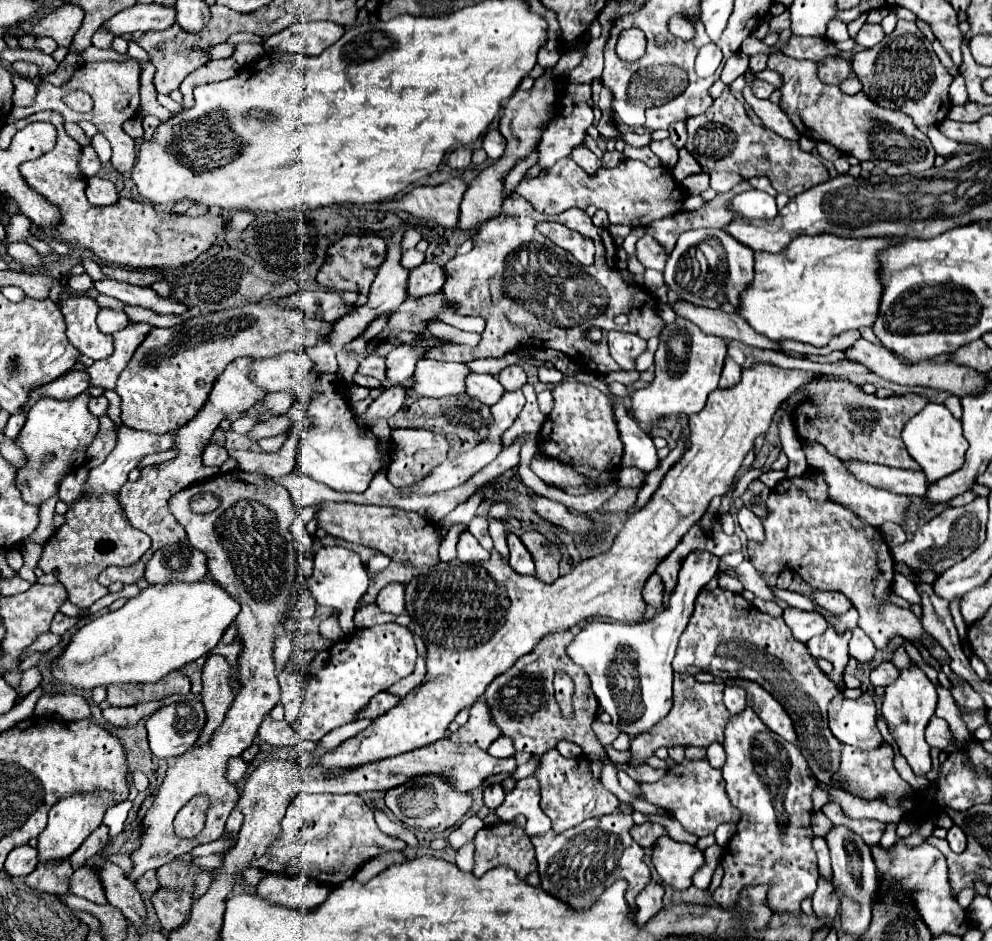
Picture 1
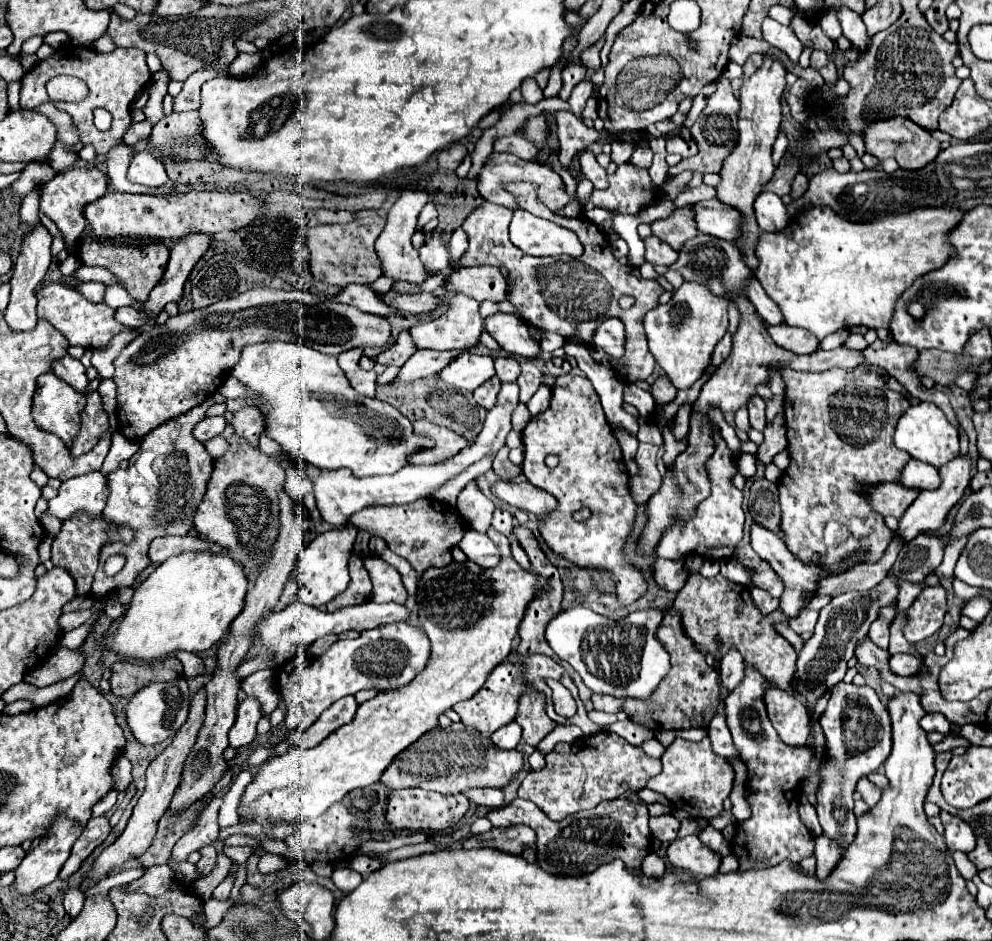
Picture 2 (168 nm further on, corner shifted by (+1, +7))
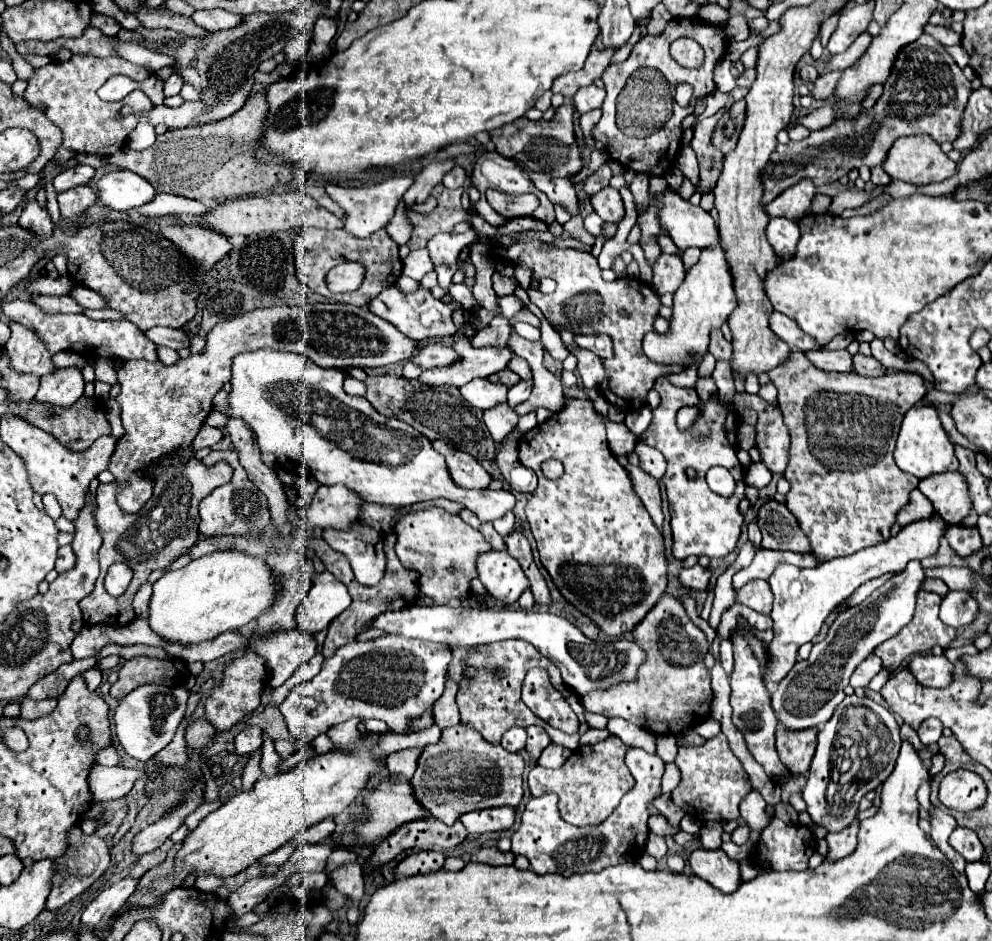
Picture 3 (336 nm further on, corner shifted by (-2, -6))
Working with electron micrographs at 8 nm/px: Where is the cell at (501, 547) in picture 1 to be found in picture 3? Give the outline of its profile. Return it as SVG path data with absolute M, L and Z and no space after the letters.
M508 512L504 518L498 518L492 524L494 524L494 528L496 528L498 534L502 534L502 536L512 534L514 532L514 512Z

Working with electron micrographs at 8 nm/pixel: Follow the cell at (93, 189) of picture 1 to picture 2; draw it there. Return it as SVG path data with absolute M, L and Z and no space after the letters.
M71 167L67 171L63 171L61 175L55 175L53 181L43 185L43 189L41 189L41 211L45 215L49 215L55 221L55 225L59 227L59 231L63 233L67 251L73 249L75 241L81 237L81 233L87 225L85 215L83 215L85 205L101 199L105 193L107 193L107 175L95 167Z

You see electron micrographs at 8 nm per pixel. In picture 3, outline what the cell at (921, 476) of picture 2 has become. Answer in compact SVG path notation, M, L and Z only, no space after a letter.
M944 472L922 478L918 490L932 502L934 510L940 512L946 520L960 524L968 516L972 500L968 494L968 482L960 472Z

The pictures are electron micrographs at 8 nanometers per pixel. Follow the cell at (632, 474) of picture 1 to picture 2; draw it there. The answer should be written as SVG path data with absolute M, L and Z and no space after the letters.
M613 429L613 433L615 433L617 441L619 441L619 447L621 447L621 451L623 451L623 457L629 457L629 459L635 457L635 451L637 451L639 441L637 441L633 435L625 433L623 429Z

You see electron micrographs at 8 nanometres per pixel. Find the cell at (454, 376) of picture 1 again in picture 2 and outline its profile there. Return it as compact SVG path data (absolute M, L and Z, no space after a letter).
M463 353L459 355L451 365L447 365L439 377L459 389L475 391L479 385L483 385L487 379L495 375L493 359L483 357L477 353Z

